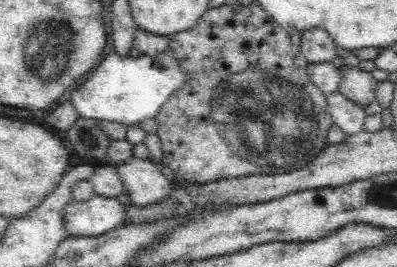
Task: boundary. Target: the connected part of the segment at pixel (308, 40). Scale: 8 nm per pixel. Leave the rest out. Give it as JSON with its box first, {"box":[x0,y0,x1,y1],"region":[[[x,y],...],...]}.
{"box":[300,28,337,64],"region":[[[310,28],[301,32],[300,53],[310,64],[331,62],[337,46],[324,28]]]}

